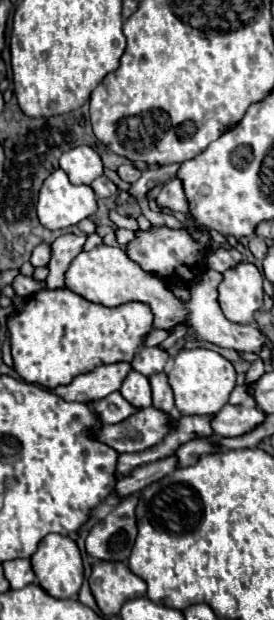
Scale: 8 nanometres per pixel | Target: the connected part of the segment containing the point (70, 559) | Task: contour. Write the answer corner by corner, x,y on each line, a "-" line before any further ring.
46,535
38,551
30,557
38,585
56,599
72,599
78,595
84,565
78,545
64,535

